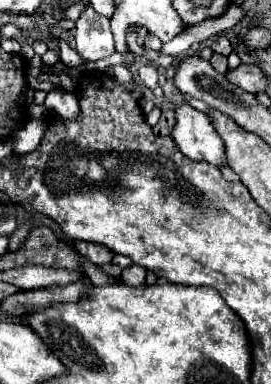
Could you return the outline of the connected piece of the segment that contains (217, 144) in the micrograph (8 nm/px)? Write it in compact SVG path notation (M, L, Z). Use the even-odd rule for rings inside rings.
M185 102L175 104L175 126L171 138L191 160L205 160L213 166L227 164L227 158L223 158L223 142L213 130L209 116L197 112Z

